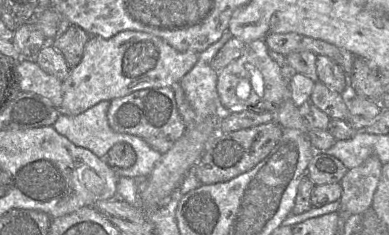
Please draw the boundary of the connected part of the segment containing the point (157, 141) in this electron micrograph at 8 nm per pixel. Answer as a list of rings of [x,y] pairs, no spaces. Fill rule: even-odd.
[[[170,86],[145,88],[111,100],[107,118],[115,132],[141,137],[161,154],[166,153],[186,130],[178,111],[173,88]]]

